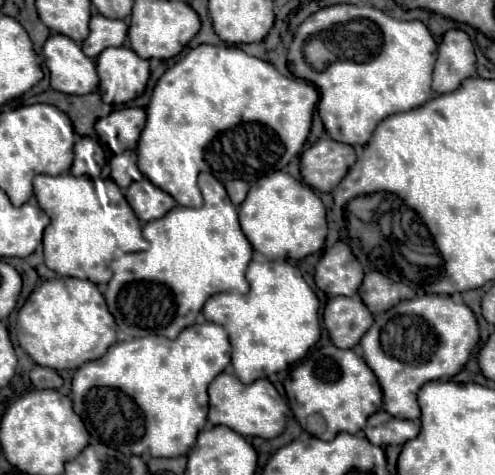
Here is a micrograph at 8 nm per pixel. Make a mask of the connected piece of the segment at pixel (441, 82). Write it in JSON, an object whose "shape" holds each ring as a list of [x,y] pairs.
{"shape":[[[448,30],[438,48],[432,90],[438,94],[452,92],[460,86],[460,80],[474,74],[476,74],[476,54],[468,34],[462,30]]]}

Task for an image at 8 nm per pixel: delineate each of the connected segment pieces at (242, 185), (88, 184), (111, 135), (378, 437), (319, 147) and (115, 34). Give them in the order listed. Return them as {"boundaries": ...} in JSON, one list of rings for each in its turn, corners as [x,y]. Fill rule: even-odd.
{"boundaries":[[[[232,180],[226,184],[226,190],[230,194],[230,200],[232,204],[242,204],[244,202],[244,196],[248,194],[248,184],[244,180]]],[[[40,174],[34,178],[34,192],[40,192],[36,200],[44,200],[40,208],[50,216],[50,226],[44,230],[42,240],[44,264],[60,276],[74,276],[82,280],[96,280],[94,284],[102,284],[102,282],[106,284],[114,276],[110,264],[116,258],[124,254],[146,252],[150,248],[150,242],[144,238],[144,226],[148,223],[143,224],[136,218],[136,214],[132,212],[126,201],[124,192],[110,178],[104,180],[100,177],[92,179],[89,176],[76,178],[72,174],[62,174],[62,176]]],[[[127,107],[114,110],[106,118],[98,120],[95,130],[99,140],[114,154],[119,154],[124,150],[136,150],[144,124],[146,124],[144,108]]],[[[376,412],[368,418],[364,426],[366,438],[374,446],[390,446],[390,444],[406,444],[416,438],[420,432],[420,424],[412,420],[396,420],[388,412]]],[[[318,140],[300,158],[302,180],[320,192],[332,192],[348,172],[346,152],[350,146],[336,140]]],[[[102,14],[92,16],[90,36],[82,42],[82,50],[88,58],[96,58],[104,48],[122,46],[128,36],[128,26],[124,20],[112,20]]]]}

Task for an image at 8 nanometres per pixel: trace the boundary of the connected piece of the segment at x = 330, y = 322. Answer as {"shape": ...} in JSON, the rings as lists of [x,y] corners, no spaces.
{"shape":[[[334,296],[324,308],[324,326],[338,348],[354,348],[372,322],[360,296]]]}

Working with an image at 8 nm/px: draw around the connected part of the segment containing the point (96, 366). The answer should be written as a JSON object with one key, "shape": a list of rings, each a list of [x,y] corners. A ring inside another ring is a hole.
{"shape":[[[214,322],[188,326],[176,340],[168,340],[164,336],[144,336],[128,342],[116,342],[102,358],[86,362],[76,370],[72,380],[74,412],[84,420],[90,434],[126,456],[180,456],[194,446],[198,432],[204,428],[208,414],[208,386],[228,364],[228,334]]]}

